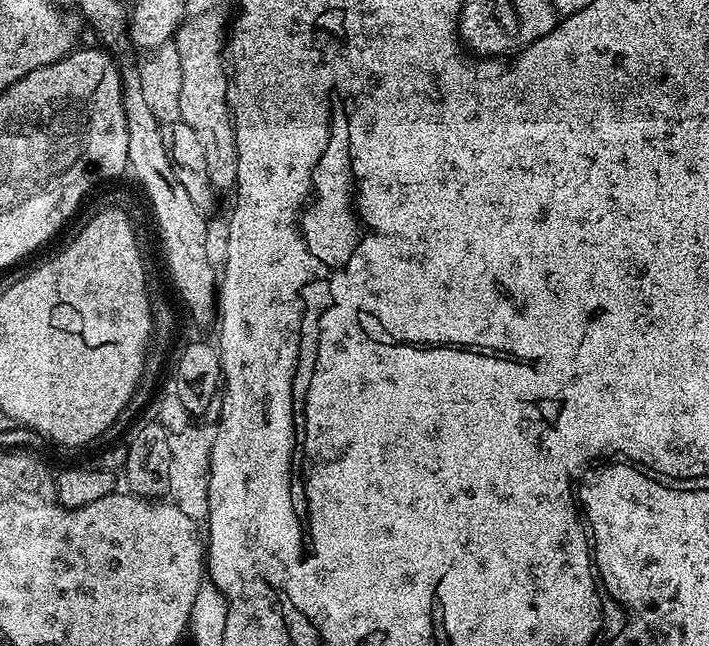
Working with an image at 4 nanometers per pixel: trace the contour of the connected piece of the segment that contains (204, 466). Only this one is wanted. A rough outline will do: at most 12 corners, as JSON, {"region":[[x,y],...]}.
{"region":[[175,392],[158,402],[170,447],[169,497],[208,516],[218,422],[194,426]]}

